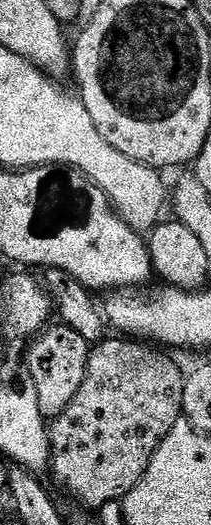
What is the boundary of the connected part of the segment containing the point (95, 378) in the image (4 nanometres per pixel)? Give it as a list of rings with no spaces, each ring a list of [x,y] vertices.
[[[125,336],[106,337],[104,340],[96,343],[89,351],[89,363],[87,364],[87,372],[83,384],[79,388],[79,392],[75,392],[75,398],[71,400],[71,404],[67,404],[64,412],[55,419],[52,419],[49,426],[49,453],[51,455],[51,475],[69,494],[78,494],[81,502],[85,506],[93,506],[100,508],[107,504],[108,501],[124,500],[134,488],[139,484],[139,480],[147,472],[147,468],[151,464],[151,456],[159,448],[159,444],[167,436],[167,432],[171,432],[171,428],[175,428],[175,424],[182,421],[183,390],[186,375],[182,372],[171,359],[168,358],[166,351],[161,348],[154,348],[152,345],[146,344],[141,340],[130,340]]]

